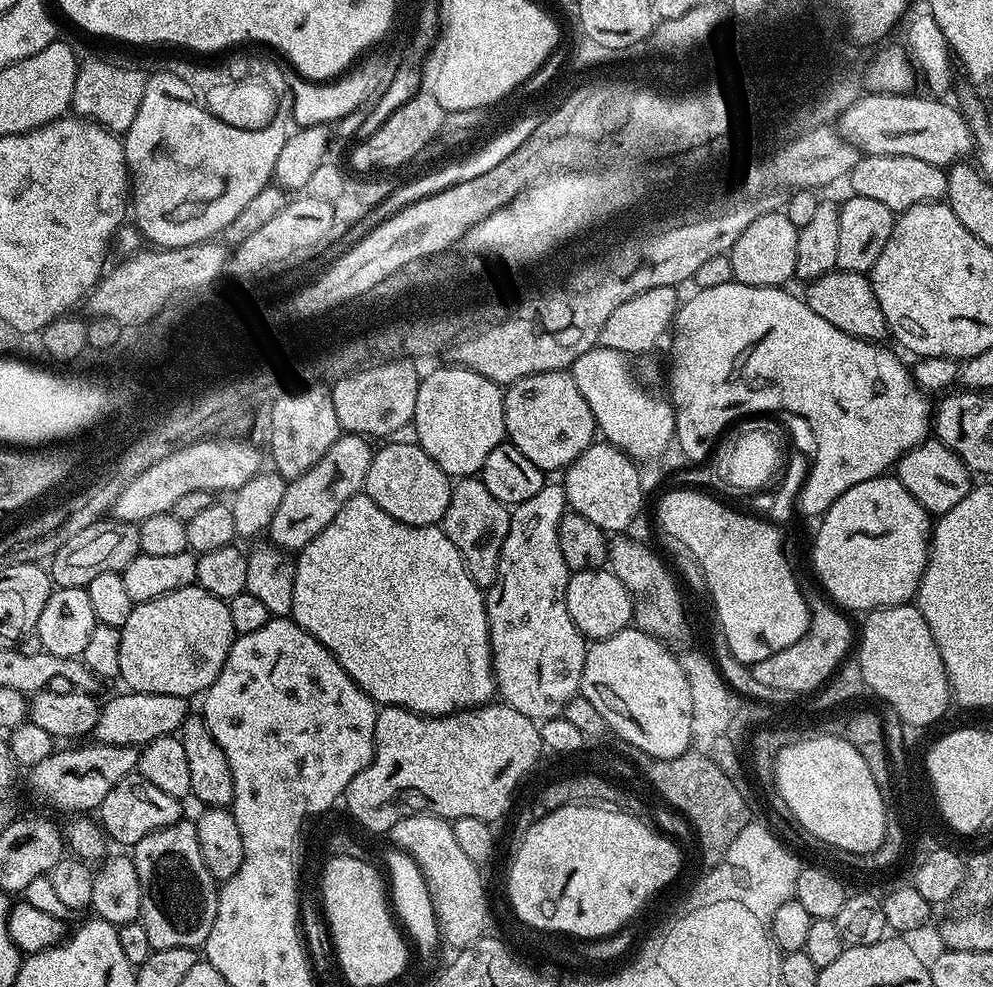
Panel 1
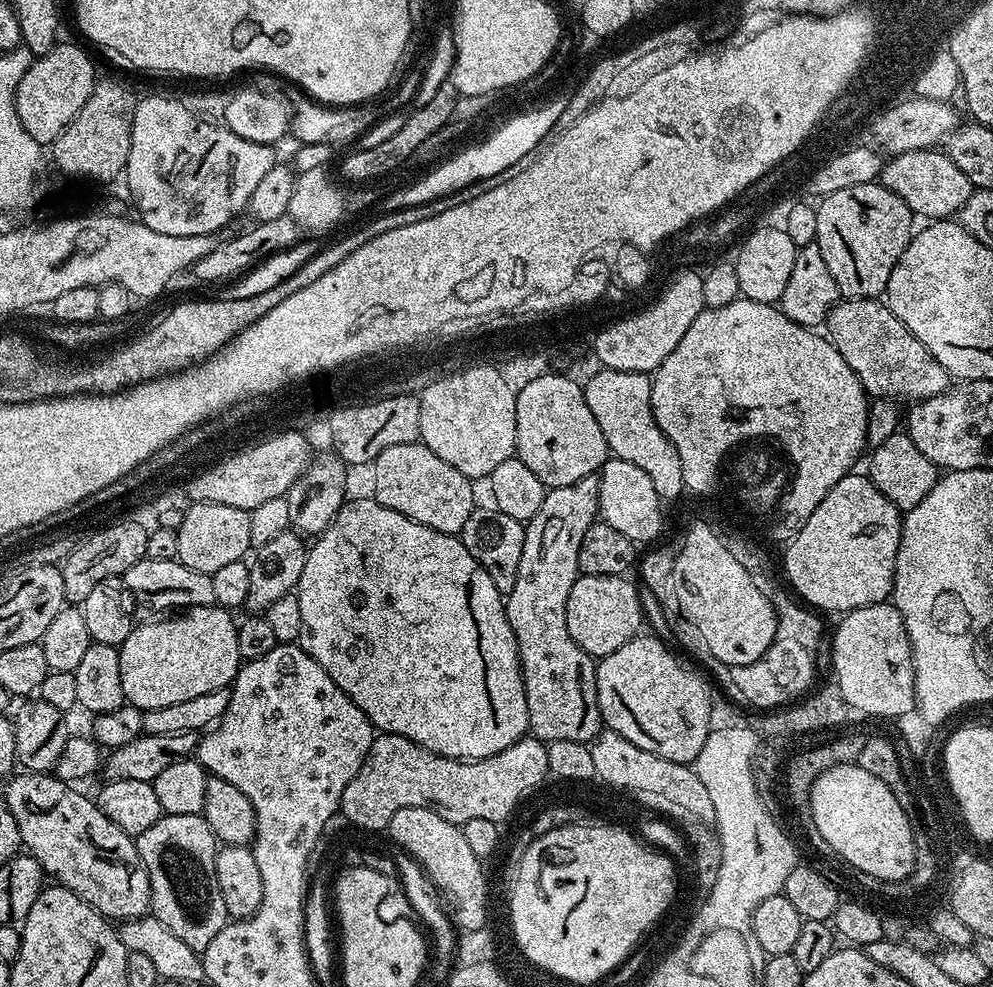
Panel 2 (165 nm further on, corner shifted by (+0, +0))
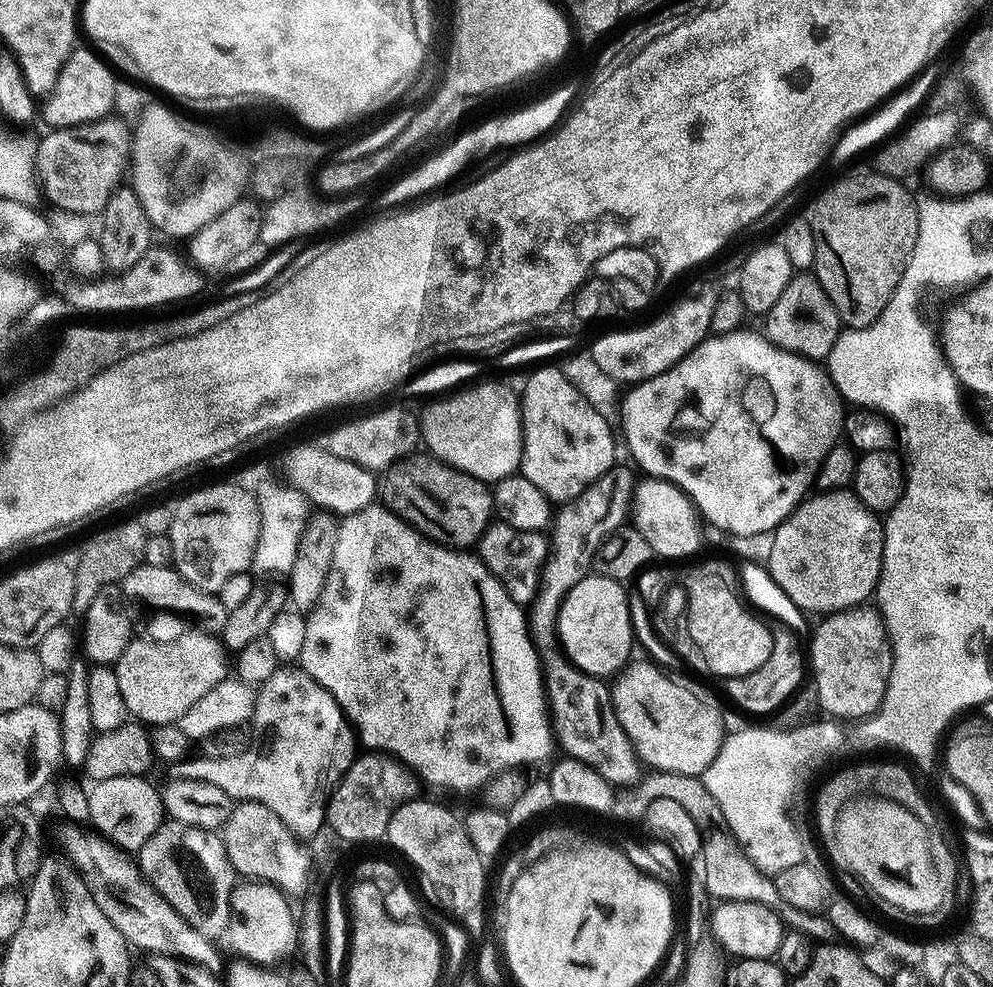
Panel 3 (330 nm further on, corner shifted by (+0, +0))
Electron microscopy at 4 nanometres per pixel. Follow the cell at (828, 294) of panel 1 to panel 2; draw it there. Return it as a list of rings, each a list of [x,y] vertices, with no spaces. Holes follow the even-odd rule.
[[[883,299],[837,300],[828,311],[827,328],[827,339],[831,340],[838,354],[846,358],[846,366],[854,370],[869,397],[886,396],[897,402],[915,402],[948,391],[950,377],[942,362],[938,362],[934,354],[930,354],[930,350],[926,350],[910,330],[906,330],[904,323],[888,309]]]

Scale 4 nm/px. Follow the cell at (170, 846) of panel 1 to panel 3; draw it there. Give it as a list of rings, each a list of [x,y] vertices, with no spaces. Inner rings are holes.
[[[168,820],[142,846],[138,853],[141,876],[152,885],[152,889],[166,898],[170,906],[198,934],[209,938],[223,937],[228,931],[230,898],[238,883],[236,872],[226,854],[223,835],[207,828],[195,828]]]

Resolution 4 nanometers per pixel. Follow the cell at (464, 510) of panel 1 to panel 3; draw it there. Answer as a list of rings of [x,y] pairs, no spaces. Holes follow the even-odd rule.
[[[493,522],[488,525],[478,545],[480,561],[502,582],[506,594],[521,606],[531,605],[540,589],[544,565],[550,557],[550,540],[544,532],[518,530],[509,524]]]

